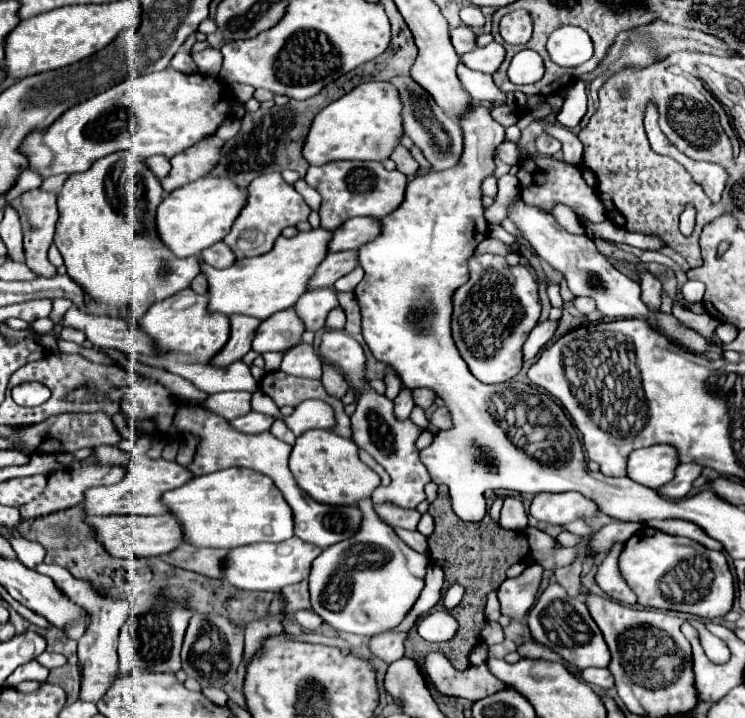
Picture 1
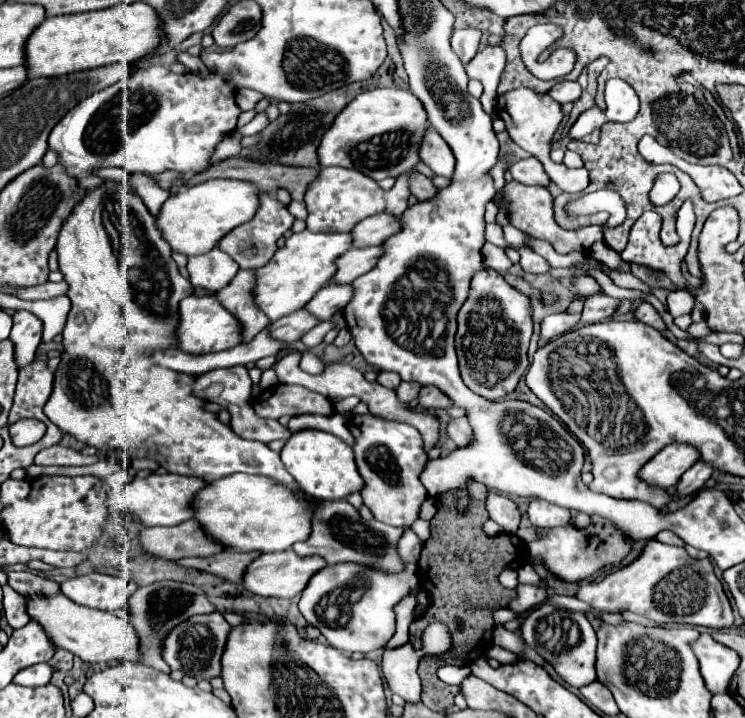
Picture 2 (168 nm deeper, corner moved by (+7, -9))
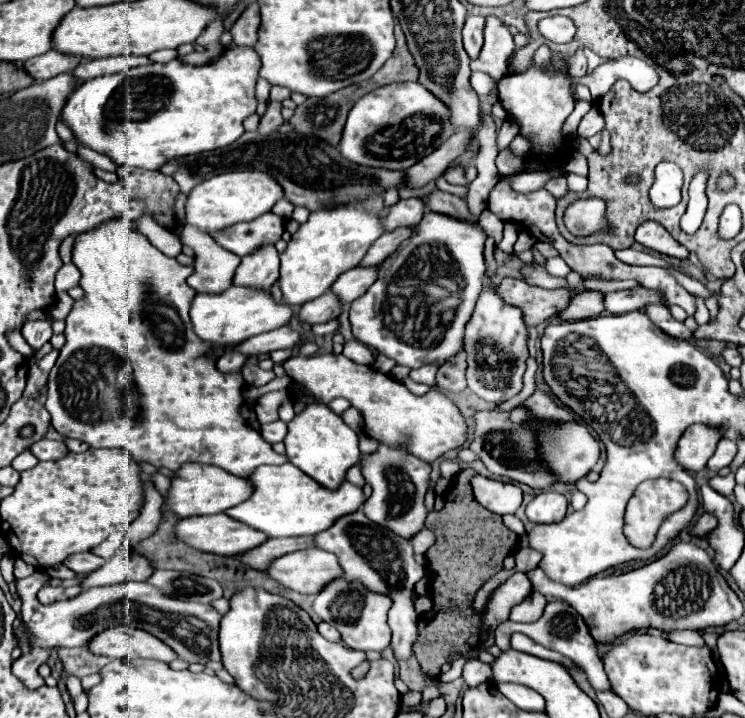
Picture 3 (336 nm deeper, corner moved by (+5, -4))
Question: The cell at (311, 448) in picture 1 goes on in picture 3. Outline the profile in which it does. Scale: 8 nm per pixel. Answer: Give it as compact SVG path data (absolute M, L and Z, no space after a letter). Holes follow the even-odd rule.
M312 402L306 406L306 410L294 416L294 420L288 424L288 436L284 438L284 444L288 460L304 474L314 478L320 486L330 490L336 490L346 480L348 468L358 464L362 456L358 450L358 434L322 402Z

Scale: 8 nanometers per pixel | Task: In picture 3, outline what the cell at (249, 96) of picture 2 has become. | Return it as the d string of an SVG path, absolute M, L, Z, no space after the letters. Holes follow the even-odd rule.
M258 80L258 84L256 84L256 100L258 100L258 108L256 108L256 112L262 116L264 114L264 110L266 110L268 106L268 92L270 92L270 84L266 82L266 80Z

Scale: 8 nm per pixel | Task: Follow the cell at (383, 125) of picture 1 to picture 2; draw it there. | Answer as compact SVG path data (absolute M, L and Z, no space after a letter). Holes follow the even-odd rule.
M370 89L362 91L346 109L336 117L334 125L322 137L318 147L320 165L356 169L374 181L398 177L420 161L418 145L426 135L428 119L418 97L406 89Z

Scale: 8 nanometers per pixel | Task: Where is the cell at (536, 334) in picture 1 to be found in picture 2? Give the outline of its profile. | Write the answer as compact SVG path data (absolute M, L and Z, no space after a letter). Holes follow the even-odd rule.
M562 311L562 313L548 315L548 317L542 321L540 337L542 337L542 341L552 341L552 339L564 335L566 331L574 329L578 323L580 323L580 313Z

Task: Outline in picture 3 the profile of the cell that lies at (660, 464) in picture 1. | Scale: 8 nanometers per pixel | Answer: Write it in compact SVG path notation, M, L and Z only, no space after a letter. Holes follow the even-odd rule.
M694 424L680 436L674 458L684 470L700 472L706 468L706 462L716 450L716 444L720 438L722 434L718 430Z

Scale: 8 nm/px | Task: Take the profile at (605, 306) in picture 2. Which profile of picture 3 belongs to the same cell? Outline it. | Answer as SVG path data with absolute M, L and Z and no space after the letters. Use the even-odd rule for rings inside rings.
M636 286L632 290L620 290L620 292L608 292L604 294L604 312L606 314L626 314L632 310L644 310L646 304L664 302L660 292L652 292L644 286Z

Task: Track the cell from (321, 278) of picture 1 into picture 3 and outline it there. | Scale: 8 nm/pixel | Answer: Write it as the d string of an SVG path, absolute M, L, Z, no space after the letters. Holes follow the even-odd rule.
M398 228L394 232L386 232L382 234L374 244L372 248L366 252L366 256L362 258L362 262L358 266L376 266L380 264L384 258L388 258L408 236L412 234L412 228Z

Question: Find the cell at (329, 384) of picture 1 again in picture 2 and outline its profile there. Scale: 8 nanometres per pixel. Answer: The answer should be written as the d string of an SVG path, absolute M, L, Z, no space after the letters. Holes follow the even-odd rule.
M304 351L302 353L302 361L300 361L300 367L306 371L306 373L322 373L324 371L324 363L310 351Z

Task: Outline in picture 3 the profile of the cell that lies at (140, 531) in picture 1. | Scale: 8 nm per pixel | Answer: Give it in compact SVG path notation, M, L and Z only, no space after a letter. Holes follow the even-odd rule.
M212 514L212 516L192 516L192 518L182 518L174 526L176 538L184 544L188 544L194 550L200 552L210 552L210 554L220 554L220 556L236 556L240 552L246 552L248 548L254 548L260 544L260 540L266 540L262 532L256 532L254 528L248 528L236 520L232 520L226 514Z

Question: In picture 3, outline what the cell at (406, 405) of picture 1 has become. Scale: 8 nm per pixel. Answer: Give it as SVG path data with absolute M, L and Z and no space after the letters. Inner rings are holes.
M426 364L424 368L416 368L410 372L410 380L420 382L420 384L428 384L434 386L434 374L436 374L438 366L436 364Z

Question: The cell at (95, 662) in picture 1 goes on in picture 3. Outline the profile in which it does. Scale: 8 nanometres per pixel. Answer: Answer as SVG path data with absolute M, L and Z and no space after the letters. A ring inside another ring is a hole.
M118 552L114 554L104 566L90 572L82 582L80 588L88 590L94 586L112 586L124 582L144 582L152 574L152 568L144 556L136 552Z

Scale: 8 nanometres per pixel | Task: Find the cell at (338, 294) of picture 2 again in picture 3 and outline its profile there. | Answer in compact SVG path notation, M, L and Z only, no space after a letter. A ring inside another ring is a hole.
M356 266L356 268L340 274L336 278L336 282L330 286L330 292L336 294L342 304L350 304L352 300L360 298L368 290L372 280L376 280L376 266L372 266L372 268Z

